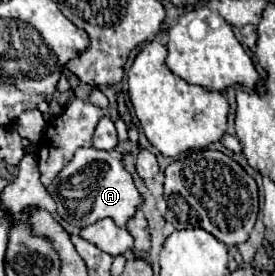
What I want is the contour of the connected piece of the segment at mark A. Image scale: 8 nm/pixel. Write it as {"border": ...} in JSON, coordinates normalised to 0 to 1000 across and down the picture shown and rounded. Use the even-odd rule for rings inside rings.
{"border":[[[287,536],[273,551],[273,572],[215,623],[207,652],[185,667],[178,681],[185,710],[207,732],[207,768],[236,790],[258,797],[258,812],[273,826],[309,826],[367,790],[411,790],[425,819],[455,819],[469,790],[491,783],[498,754],[520,739],[520,717],[469,630],[469,616],[455,609],[455,587],[433,558],[418,551],[389,551],[389,543],[345,543],[345,536]],[[324,601],[324,725],[273,725],[273,775],[251,775],[236,754],[236,710],[222,703],[229,667],[258,667],[258,645],[273,630],[309,630]]]}

